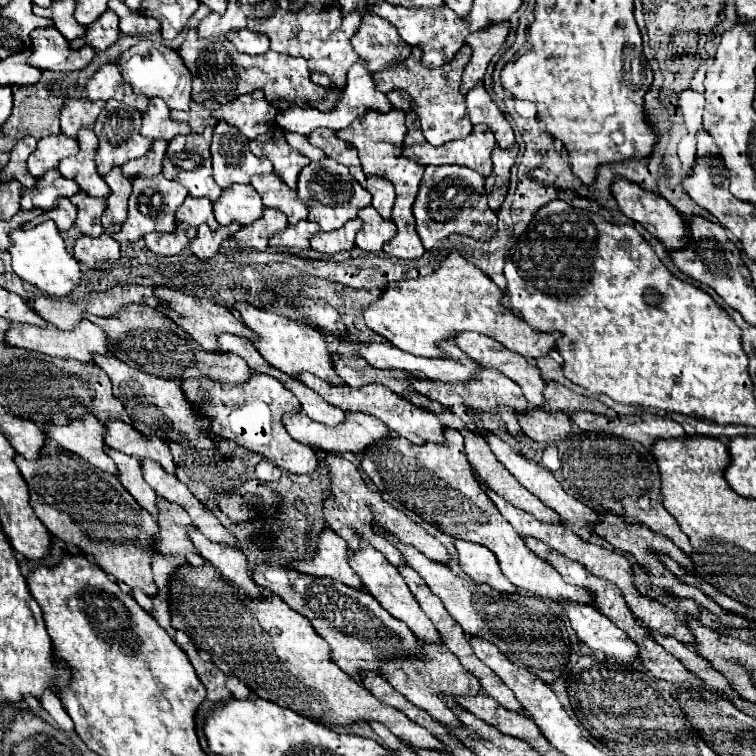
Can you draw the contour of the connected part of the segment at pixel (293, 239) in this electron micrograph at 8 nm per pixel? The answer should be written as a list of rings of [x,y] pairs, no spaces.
[[[300,221],[296,227],[288,227],[282,233],[270,237],[272,247],[296,247],[310,249],[310,239],[320,231],[320,227],[312,221]]]

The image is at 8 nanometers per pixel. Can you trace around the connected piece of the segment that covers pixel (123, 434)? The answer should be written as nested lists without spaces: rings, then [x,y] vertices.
[[[110,419],[106,423],[108,435],[106,443],[110,449],[122,451],[126,455],[138,457],[138,459],[154,459],[158,461],[166,473],[176,475],[176,463],[172,459],[172,453],[168,445],[156,437],[144,437],[140,431],[136,431],[132,425],[126,425],[120,419]]]

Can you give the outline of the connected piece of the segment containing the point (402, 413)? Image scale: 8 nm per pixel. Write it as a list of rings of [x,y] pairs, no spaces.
[[[300,375],[300,381],[304,381],[312,391],[316,391],[318,395],[322,395],[322,399],[326,399],[330,405],[336,405],[340,409],[344,409],[346,413],[366,413],[366,415],[374,415],[380,421],[384,421],[388,427],[392,427],[392,431],[400,437],[406,437],[408,441],[416,443],[416,445],[424,445],[428,441],[444,445],[446,437],[444,437],[444,425],[440,423],[440,419],[436,419],[436,415],[432,415],[430,411],[424,411],[422,407],[416,407],[412,403],[408,403],[406,399],[400,399],[396,393],[392,393],[388,387],[382,385],[368,385],[368,387],[360,387],[360,389],[352,389],[352,387],[332,387],[328,385],[324,379],[316,377],[316,375]]]

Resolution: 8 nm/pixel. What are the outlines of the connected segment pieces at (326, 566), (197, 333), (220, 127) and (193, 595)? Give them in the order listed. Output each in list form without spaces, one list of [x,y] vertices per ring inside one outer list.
[[[330,529],[320,533],[316,553],[310,559],[294,563],[294,569],[314,577],[332,577],[348,587],[364,589],[360,577],[348,565],[348,543]]]
[[[156,287],[154,289],[156,295],[166,303],[164,307],[164,313],[170,317],[170,319],[178,319],[178,325],[190,333],[194,337],[196,343],[200,343],[206,351],[212,351],[212,353],[222,353],[220,349],[220,343],[218,343],[218,335],[220,333],[234,333],[234,335],[240,335],[240,337],[246,337],[246,339],[256,339],[254,331],[250,331],[246,327],[246,323],[242,319],[238,319],[238,315],[234,315],[228,307],[222,307],[222,305],[216,305],[208,299],[200,299],[200,297],[190,297],[190,295],[182,295],[180,291],[172,291],[172,289],[166,289],[166,287]]]
[[[220,121],[214,127],[212,139],[212,169],[214,181],[222,189],[230,189],[236,183],[250,183],[254,175],[266,175],[272,171],[272,163],[256,159],[248,147],[248,137],[240,135],[236,127]]]
[[[206,563],[180,569],[170,585],[170,593],[172,625],[188,633],[200,651],[210,653],[222,673],[238,677],[258,697],[292,709],[324,727],[378,721],[410,747],[446,751],[440,739],[394,707],[378,701],[358,681],[348,677],[334,663],[330,645],[320,639],[308,619],[290,609],[276,595],[264,595],[264,601],[250,599],[236,585],[226,583],[222,575]]]

